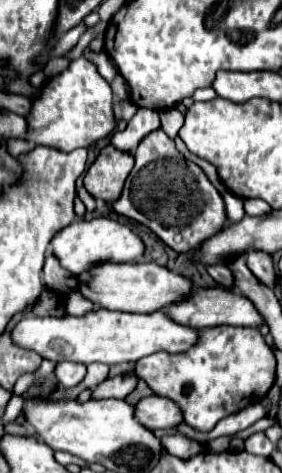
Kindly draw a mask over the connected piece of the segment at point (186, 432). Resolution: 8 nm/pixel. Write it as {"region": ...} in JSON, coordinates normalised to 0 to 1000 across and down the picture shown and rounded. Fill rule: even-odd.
{"region":[[[915,850],[915,854],[894,854],[894,858],[879,858],[879,863],[823,875],[823,879],[801,879],[794,888],[780,888],[780,892],[773,892],[752,909],[738,909],[738,913],[702,913],[702,909],[674,905],[660,892],[631,896],[624,909],[631,909],[645,922],[674,926],[674,930],[702,930],[709,939],[730,939],[730,934],[745,934],[745,930],[759,930],[759,926],[780,926],[780,922],[830,922],[830,918],[887,905],[901,892],[915,892],[915,888],[936,884],[936,879],[943,879],[943,863],[929,858],[929,850]]]}

